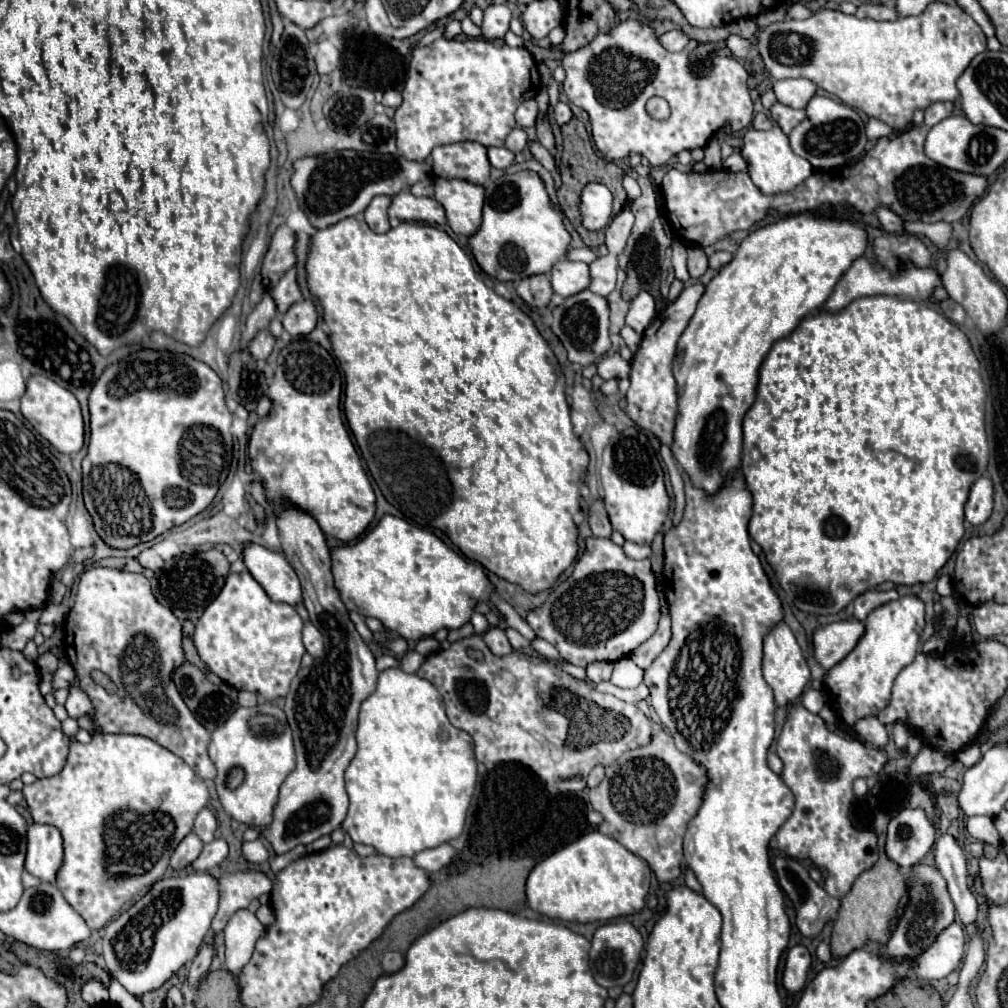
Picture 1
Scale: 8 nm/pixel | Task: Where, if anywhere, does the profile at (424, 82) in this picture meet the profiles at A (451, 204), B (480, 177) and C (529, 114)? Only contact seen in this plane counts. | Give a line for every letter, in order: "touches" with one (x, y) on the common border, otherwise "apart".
A: apart
B: touches (458, 142)
C: touches (517, 107)

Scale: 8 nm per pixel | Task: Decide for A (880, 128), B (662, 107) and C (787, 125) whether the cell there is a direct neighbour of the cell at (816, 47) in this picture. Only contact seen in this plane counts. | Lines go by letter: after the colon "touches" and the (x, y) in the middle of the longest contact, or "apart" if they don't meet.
A: touches (884, 122)
B: apart
C: apart

